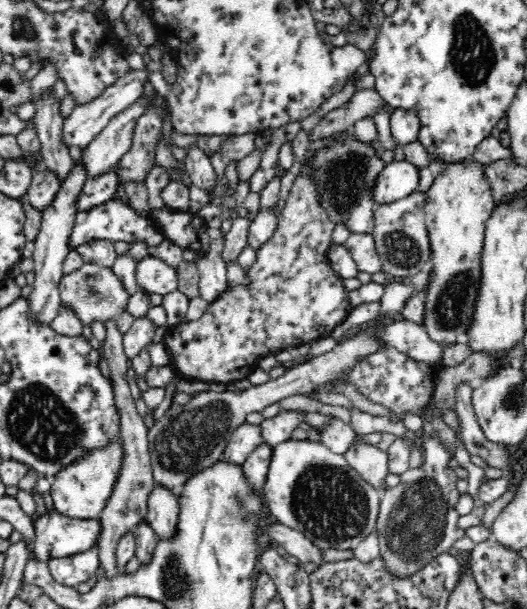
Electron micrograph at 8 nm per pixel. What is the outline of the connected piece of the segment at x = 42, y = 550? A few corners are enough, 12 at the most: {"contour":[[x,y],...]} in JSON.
{"contour":[[47,509],[34,515],[34,556],[43,562],[89,550],[100,519]]}

